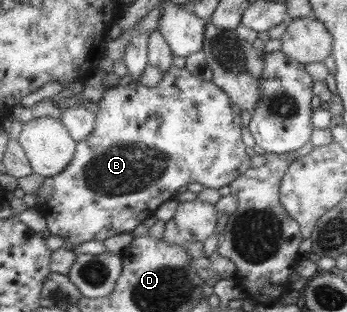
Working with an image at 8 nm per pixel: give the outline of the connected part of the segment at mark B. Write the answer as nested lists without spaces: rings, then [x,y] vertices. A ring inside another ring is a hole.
[[[169,67],[161,77],[161,81],[151,88],[142,86],[138,81],[131,81],[127,86],[109,87],[97,102],[99,110],[95,113],[95,127],[84,140],[75,144],[74,154],[70,164],[59,174],[53,177],[45,177],[41,185],[31,193],[45,218],[46,229],[50,236],[58,236],[65,239],[64,248],[73,250],[87,241],[103,241],[111,234],[131,233],[146,217],[154,214],[157,207],[166,200],[175,198],[176,190],[189,182],[198,182],[204,187],[218,189],[227,186],[231,180],[238,178],[249,167],[249,156],[245,154],[246,146],[242,142],[240,124],[240,109],[220,90],[213,82],[203,82],[191,75],[185,68]]]

